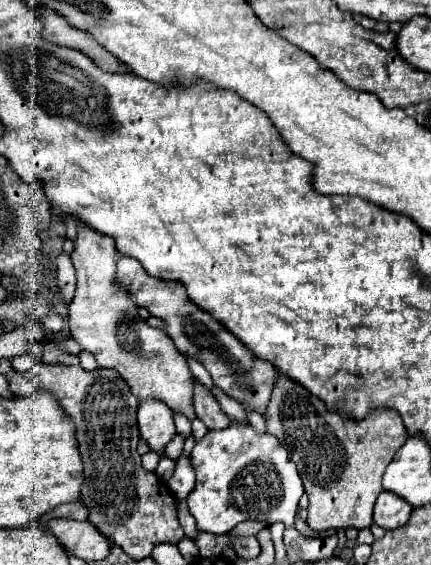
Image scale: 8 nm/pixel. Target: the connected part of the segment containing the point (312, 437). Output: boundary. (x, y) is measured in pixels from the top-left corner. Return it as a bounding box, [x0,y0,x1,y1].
[264,372,408,532]

